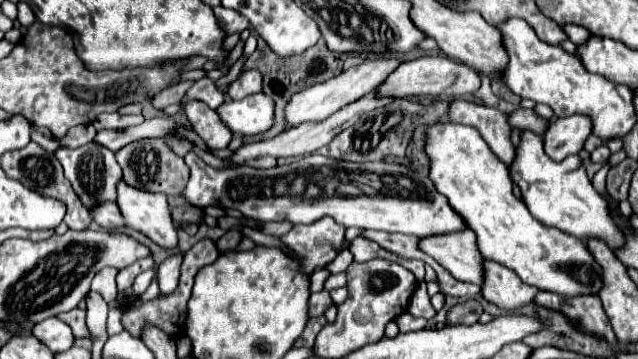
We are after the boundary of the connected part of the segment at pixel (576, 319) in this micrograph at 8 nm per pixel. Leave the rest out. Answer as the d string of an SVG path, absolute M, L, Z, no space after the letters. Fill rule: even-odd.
M538 290L534 300L540 306L564 312L580 330L596 334L596 336L604 336L610 342L616 342L610 320L608 320L608 316L602 308L602 302L596 294L582 294L582 296L568 298L568 296L558 296L554 292Z

